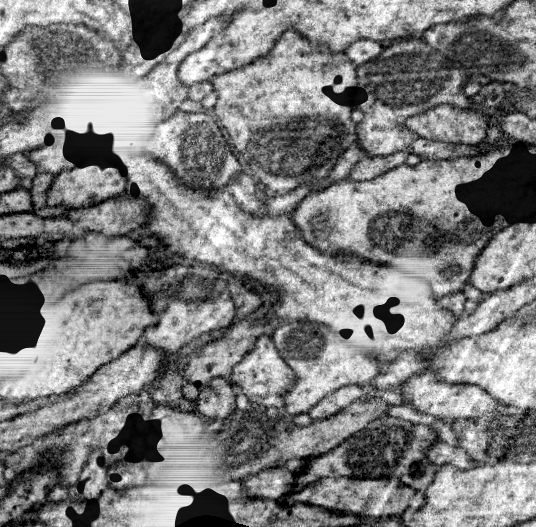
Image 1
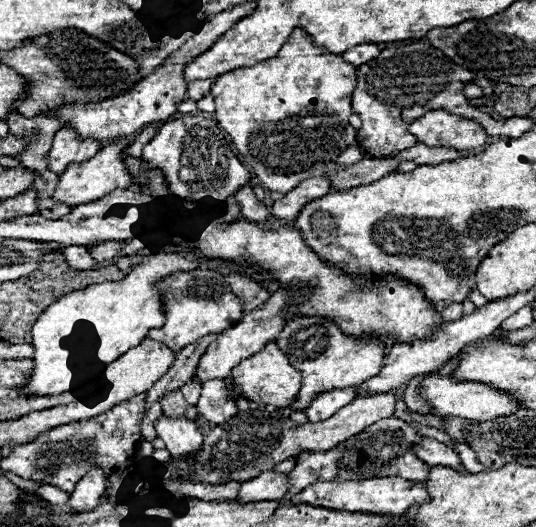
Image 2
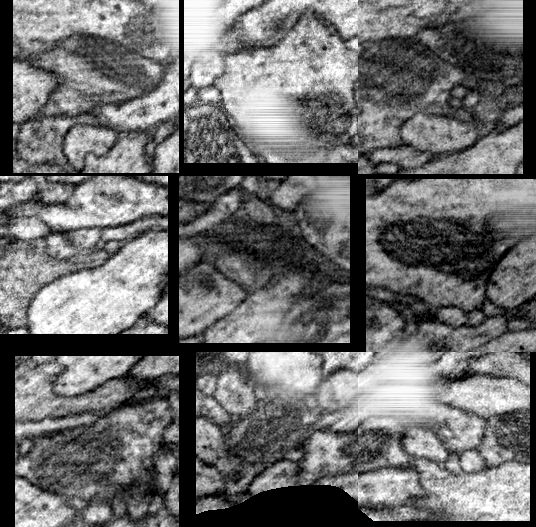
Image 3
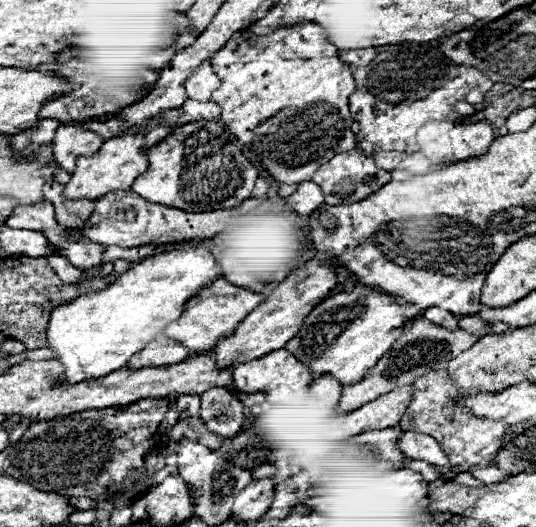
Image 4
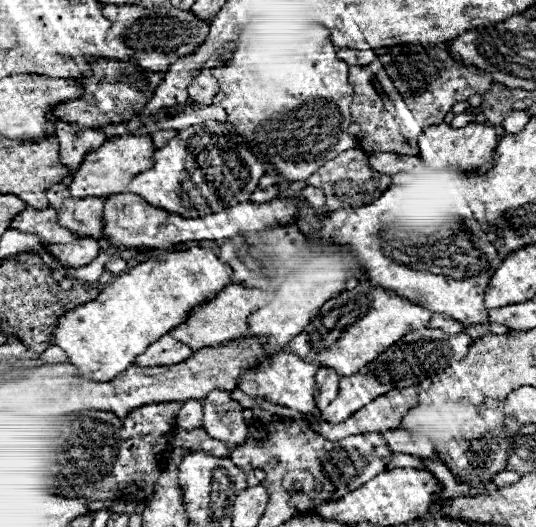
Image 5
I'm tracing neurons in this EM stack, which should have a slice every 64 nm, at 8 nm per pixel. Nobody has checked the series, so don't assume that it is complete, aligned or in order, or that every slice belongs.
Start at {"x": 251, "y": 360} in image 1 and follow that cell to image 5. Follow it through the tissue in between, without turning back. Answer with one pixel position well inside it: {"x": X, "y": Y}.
{"x": 285, "y": 380}

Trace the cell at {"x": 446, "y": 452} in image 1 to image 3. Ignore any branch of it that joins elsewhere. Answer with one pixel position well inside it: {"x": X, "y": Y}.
{"x": 419, "y": 442}

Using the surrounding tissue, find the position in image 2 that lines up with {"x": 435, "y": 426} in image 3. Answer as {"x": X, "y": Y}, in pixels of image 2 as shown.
{"x": 442, "y": 433}

